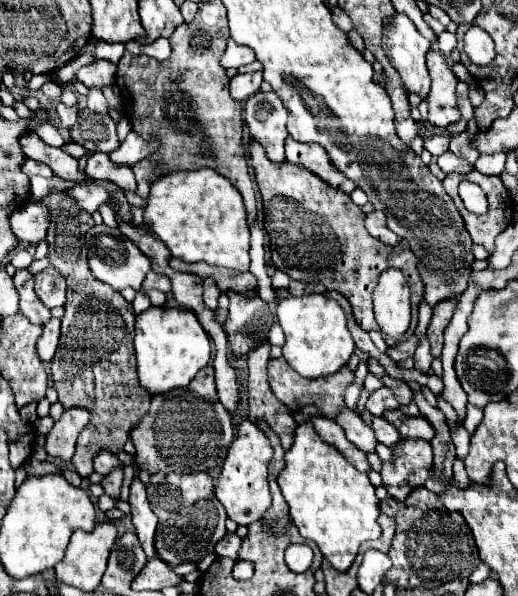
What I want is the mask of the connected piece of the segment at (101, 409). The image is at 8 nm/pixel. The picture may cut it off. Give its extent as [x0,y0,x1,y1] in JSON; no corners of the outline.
[40,192,152,478]

